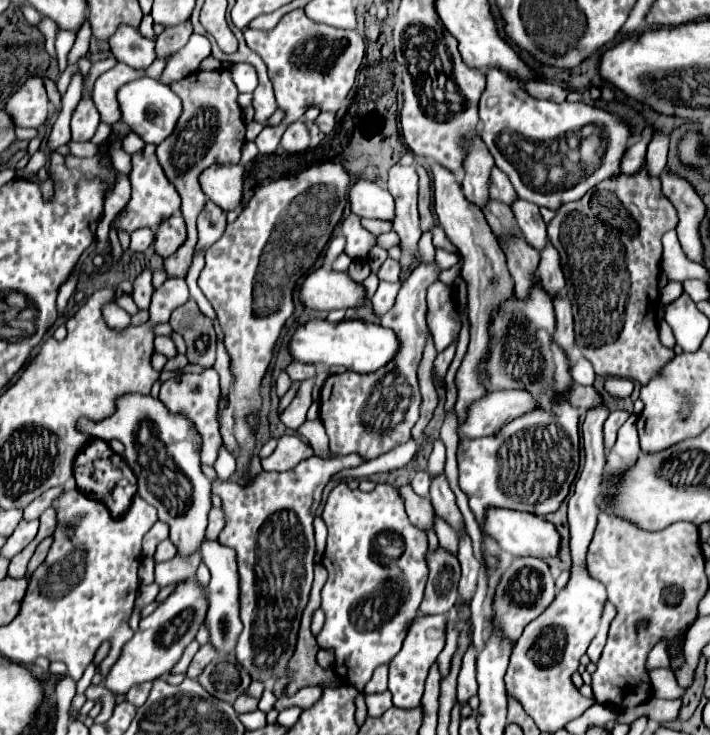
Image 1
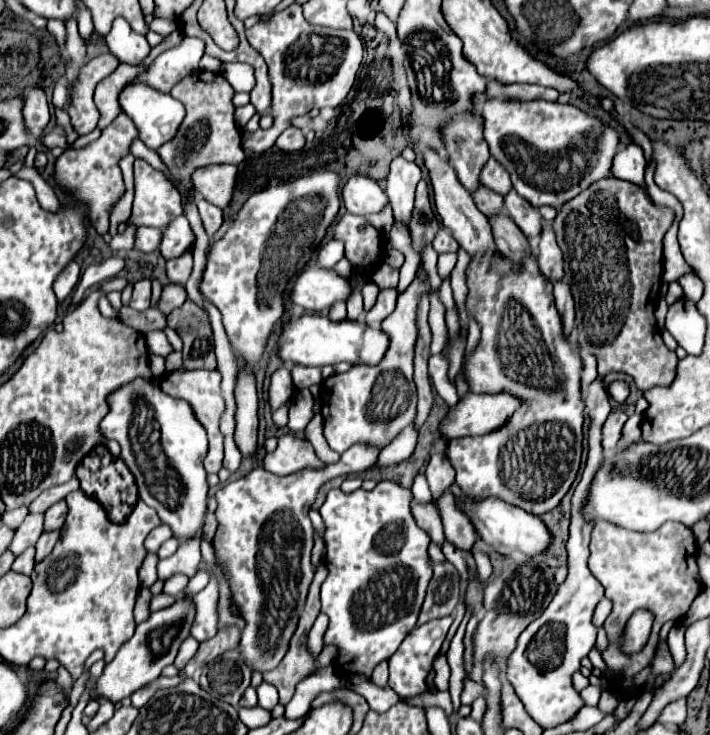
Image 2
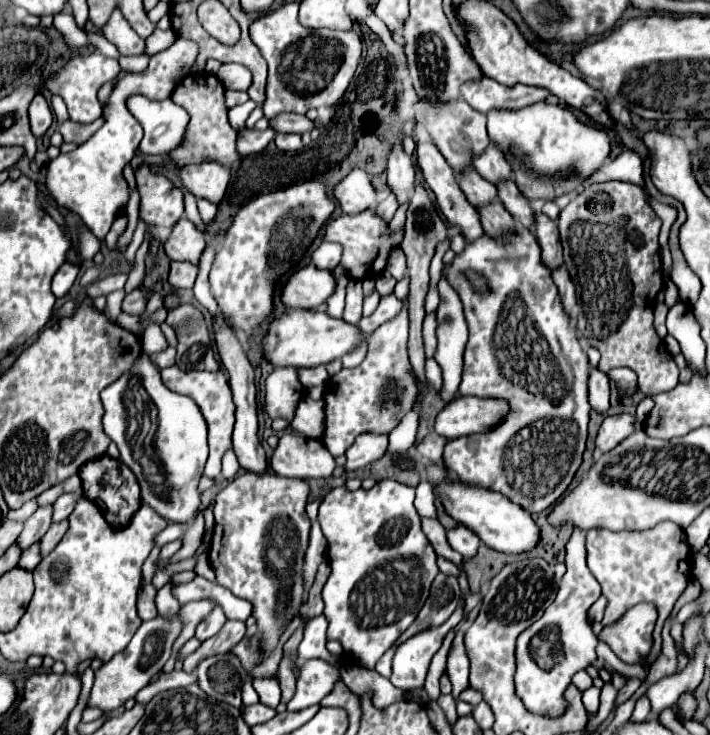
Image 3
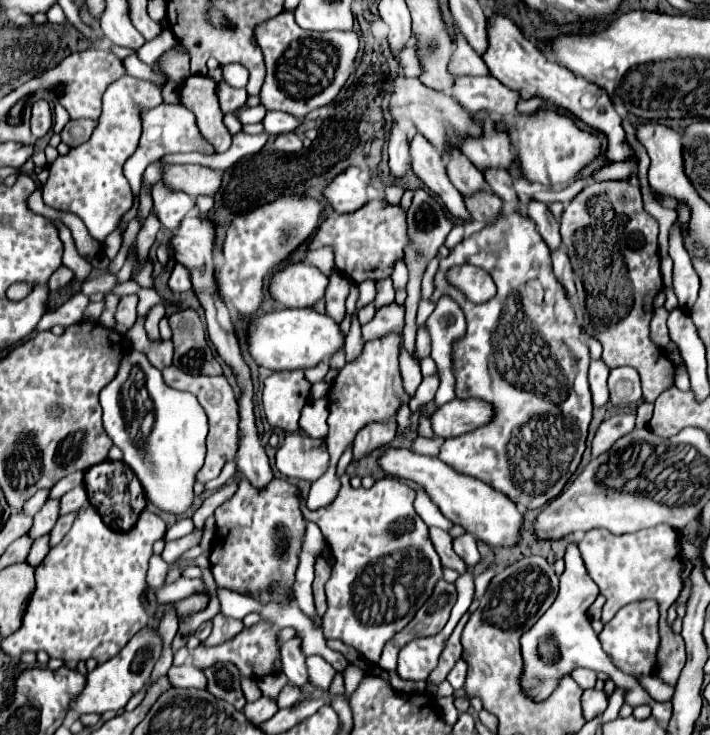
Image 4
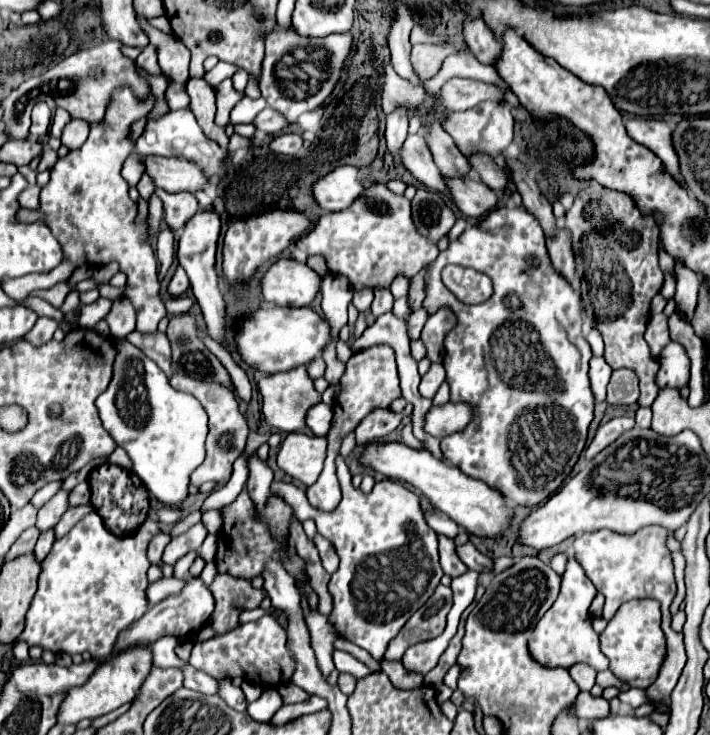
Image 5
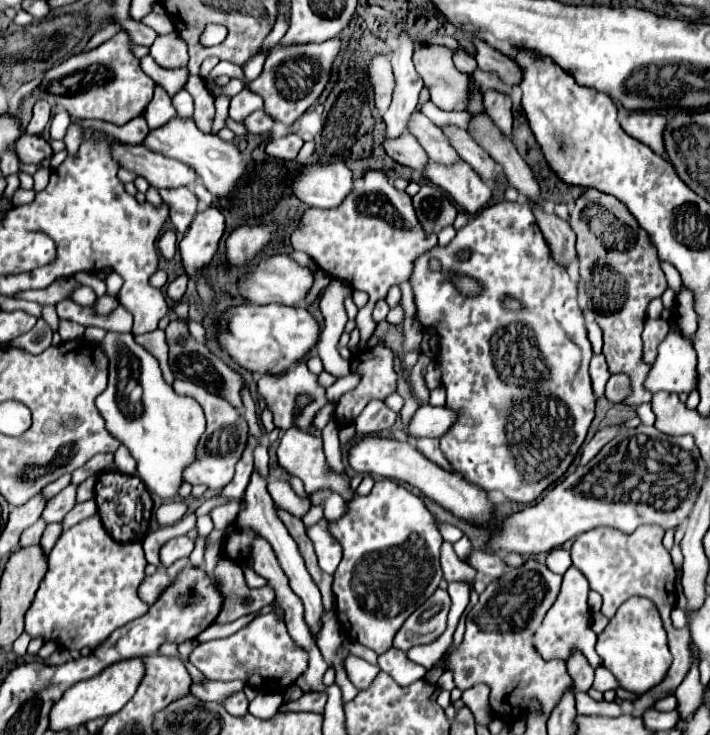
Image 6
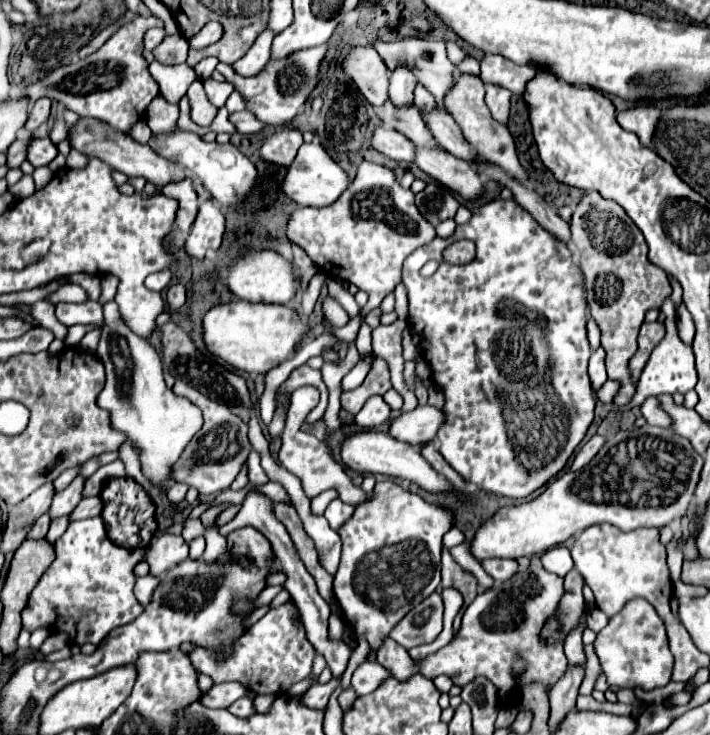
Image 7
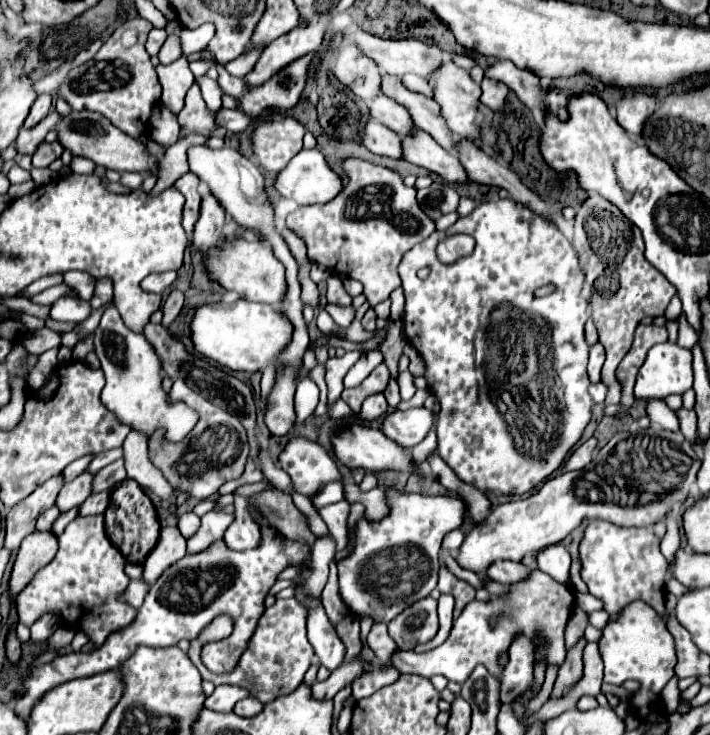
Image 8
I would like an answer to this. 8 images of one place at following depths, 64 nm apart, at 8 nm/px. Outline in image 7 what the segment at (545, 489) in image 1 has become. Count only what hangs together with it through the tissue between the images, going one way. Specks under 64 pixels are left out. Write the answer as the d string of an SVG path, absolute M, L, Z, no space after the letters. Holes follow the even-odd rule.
M498 198L498 200L492 200L492 202L476 208L472 214L472 220L468 224L456 226L454 236L450 236L446 240L436 238L430 244L422 246L420 250L412 252L406 258L402 282L408 288L410 326L420 336L420 346L424 350L424 358L428 360L428 364L432 368L432 378L444 390L444 396L446 396L446 404L444 404L446 422L436 436L436 442L440 444L440 454L466 482L476 484L480 490L494 492L494 494L506 496L506 498L528 498L530 494L534 494L538 488L542 488L546 482L550 482L554 476L558 476L564 470L572 452L582 442L582 438L594 418L596 396L590 386L590 378L586 374L586 366L588 366L588 358L590 358L592 350L590 350L590 344L586 338L586 302L584 302L584 290L582 290L582 274L578 268L572 268L570 250L564 244L556 242L556 238L552 234L548 234L544 228L540 228L540 224L530 216L530 212L524 210L516 200L500 200ZM458 240L472 240L476 244L476 258L468 264L462 264L462 266L450 264L442 256L442 252ZM432 258L440 262L440 268L436 270L436 274L424 278L420 274L420 270ZM524 314L542 314L542 316L540 316L540 320L530 320Z

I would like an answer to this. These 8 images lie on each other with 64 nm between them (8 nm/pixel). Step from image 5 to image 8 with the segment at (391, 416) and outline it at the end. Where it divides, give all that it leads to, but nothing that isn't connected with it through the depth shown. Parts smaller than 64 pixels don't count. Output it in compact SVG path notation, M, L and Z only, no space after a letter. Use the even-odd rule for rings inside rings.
M372 394L364 400L358 418L360 418L360 422L372 422L376 418L382 418L386 412L388 412L388 402L386 402L384 394Z

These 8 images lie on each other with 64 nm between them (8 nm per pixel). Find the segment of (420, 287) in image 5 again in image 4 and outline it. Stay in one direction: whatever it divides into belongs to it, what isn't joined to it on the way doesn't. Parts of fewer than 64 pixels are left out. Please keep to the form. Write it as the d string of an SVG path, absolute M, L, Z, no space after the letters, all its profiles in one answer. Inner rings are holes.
M439 257L433 258L424 273L423 280L422 280L422 298L421 300L429 299L434 292L435 285L434 285L434 276L439 267Z

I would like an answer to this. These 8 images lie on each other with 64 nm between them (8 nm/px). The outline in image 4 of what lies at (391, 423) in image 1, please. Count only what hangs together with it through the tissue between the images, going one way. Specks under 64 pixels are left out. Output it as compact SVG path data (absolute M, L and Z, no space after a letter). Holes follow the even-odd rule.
M396 332L370 340L366 342L362 356L356 362L346 364L340 370L340 376L336 376L336 380L332 382L330 392L328 392L330 416L328 416L327 423L330 430L326 436L326 446L330 452L330 468L326 476L318 478L312 484L312 490L306 500L308 510L318 510L337 496L341 484L336 476L336 462L344 454L344 450L352 446L354 434L358 434L358 430L362 426L368 426L370 422L394 420L398 414L398 408L410 402L410 396L406 394L404 384L402 384L402 374L400 374L400 364L398 364L400 348L402 348L402 334L396 334Z

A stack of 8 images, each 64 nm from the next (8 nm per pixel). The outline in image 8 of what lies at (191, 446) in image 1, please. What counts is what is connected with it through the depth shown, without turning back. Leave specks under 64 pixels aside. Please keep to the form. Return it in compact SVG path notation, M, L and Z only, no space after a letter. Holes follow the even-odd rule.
M108 306L102 314L100 326L94 332L94 352L106 374L106 386L100 400L122 424L142 432L146 438L152 438L156 430L164 430L164 440L168 442L180 442L194 430L198 412L190 410L184 402L170 402L168 392L162 388L162 364L158 362L154 348L142 334L126 328L116 306Z

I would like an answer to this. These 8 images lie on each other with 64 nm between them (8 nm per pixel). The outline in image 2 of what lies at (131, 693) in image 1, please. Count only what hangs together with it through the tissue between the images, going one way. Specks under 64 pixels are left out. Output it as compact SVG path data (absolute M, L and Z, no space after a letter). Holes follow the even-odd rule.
M160 676L158 680L150 682L148 686L142 686L140 690L136 690L136 692L130 696L132 706L142 708L142 706L152 698L152 694L154 694L158 688L162 688L162 686L176 686L176 684L180 684L182 680L184 680L182 676L174 676L174 678L164 678L164 676Z

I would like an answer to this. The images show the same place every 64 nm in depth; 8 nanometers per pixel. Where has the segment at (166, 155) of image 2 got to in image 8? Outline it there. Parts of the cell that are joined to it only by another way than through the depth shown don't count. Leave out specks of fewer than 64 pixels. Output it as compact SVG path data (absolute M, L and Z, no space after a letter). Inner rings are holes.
M192 84L192 88L186 94L186 106L178 114L180 122L180 136L188 134L212 134L214 132L214 116L216 112L210 110L200 94L200 86Z

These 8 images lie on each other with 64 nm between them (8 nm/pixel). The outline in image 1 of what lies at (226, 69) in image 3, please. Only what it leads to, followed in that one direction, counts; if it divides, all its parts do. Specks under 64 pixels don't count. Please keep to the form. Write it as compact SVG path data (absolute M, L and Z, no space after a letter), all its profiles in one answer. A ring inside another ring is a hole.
M236 64L232 68L232 80L240 92L254 92L258 86L256 70L250 64Z

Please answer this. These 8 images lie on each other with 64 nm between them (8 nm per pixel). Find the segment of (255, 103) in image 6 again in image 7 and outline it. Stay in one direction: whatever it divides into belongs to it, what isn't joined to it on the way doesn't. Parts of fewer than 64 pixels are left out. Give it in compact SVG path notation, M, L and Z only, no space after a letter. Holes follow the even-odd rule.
M232 92L226 102L226 108L230 114L242 112L242 110L246 110L246 98L242 98L242 94L238 94L238 92Z

